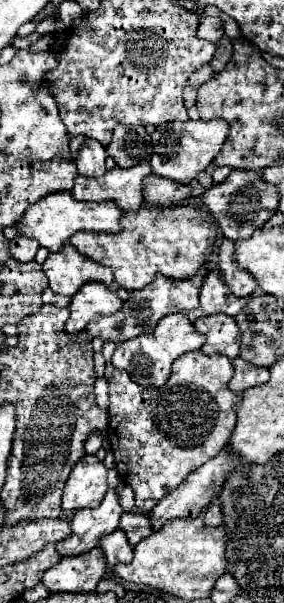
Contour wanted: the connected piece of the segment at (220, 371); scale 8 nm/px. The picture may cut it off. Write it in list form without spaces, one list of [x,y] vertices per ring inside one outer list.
[[[202,350],[188,352],[180,356],[174,364],[174,372],[168,378],[168,384],[164,388],[140,388],[140,384],[132,382],[128,378],[128,372],[114,370],[108,378],[108,440],[114,452],[116,468],[122,468],[120,474],[124,474],[124,482],[134,488],[136,494],[136,506],[140,510],[150,512],[160,498],[164,498],[168,492],[178,488],[184,478],[192,472],[196,472],[202,464],[206,464],[210,458],[214,458],[226,444],[228,436],[232,434],[232,428],[236,426],[236,412],[234,404],[240,400],[238,394],[234,394],[228,388],[230,378],[234,376],[234,366],[228,356],[222,354],[204,354]]]

